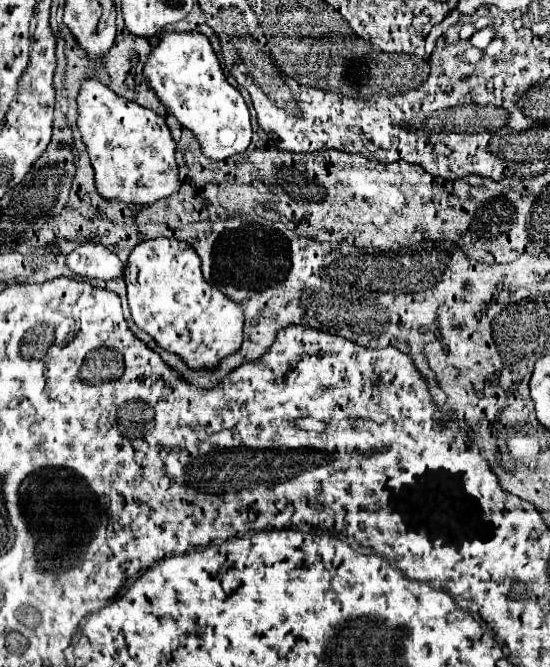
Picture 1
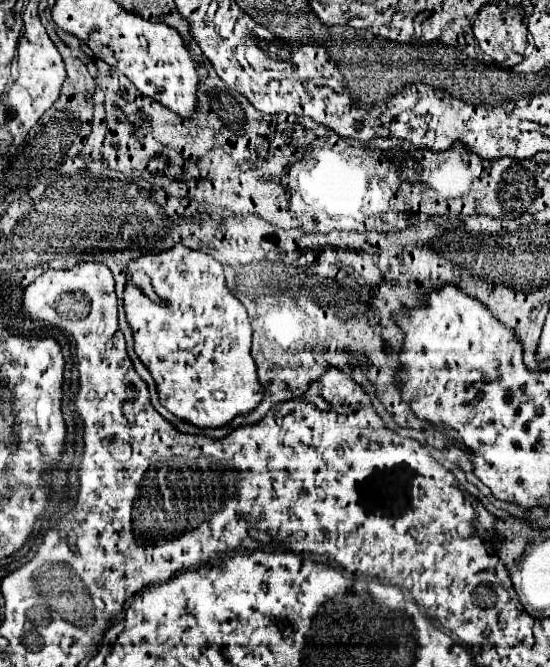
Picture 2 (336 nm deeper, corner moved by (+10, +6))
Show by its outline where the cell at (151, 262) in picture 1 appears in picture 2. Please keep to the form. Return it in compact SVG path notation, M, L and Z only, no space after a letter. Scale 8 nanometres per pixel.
M175 245L169 251L161 251L161 253L149 253L149 255L141 255L139 259L129 263L129 271L141 271L145 275L145 283L143 281L127 281L125 287L125 313L127 313L127 321L133 329L133 339L135 339L135 353L139 355L139 359L143 361L143 365L149 369L151 377L155 379L157 385L157 393L159 393L159 401L161 405L171 411L177 419L191 423L199 429L207 429L207 427L225 427L229 425L237 415L249 415L251 411L255 411L259 407L259 403L265 397L265 387L261 385L259 377L257 377L257 365L251 357L251 325L249 325L249 317L245 307L229 293L229 289L225 287L225 277L223 277L223 265L219 261L215 261L213 257L209 257L207 253L201 251L193 251L185 245Z

